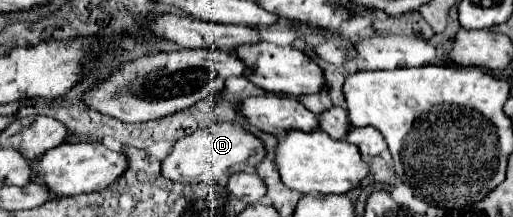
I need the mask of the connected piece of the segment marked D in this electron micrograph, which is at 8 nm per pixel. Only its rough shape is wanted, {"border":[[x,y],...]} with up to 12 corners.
{"border":[[213,123],[177,141],[163,175],[223,185],[231,167],[265,157],[239,123]]}

